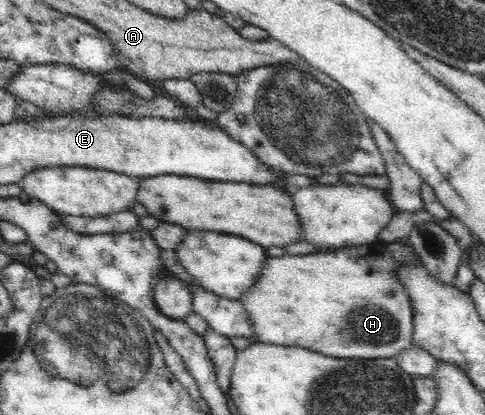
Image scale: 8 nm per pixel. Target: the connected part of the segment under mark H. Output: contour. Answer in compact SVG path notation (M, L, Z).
M379 238L370 244L351 246L341 250L329 250L328 252L307 253L305 255L284 253L281 257L267 255L266 261L262 263L262 270L258 273L258 278L250 289L240 297L240 302L243 304L243 309L245 309L250 319L257 342L289 347L299 345L299 347L305 347L305 349L311 349L311 351L317 351L317 353L323 353L323 355L331 355L331 357L341 357L341 359L349 357L361 359L394 358L413 344L413 312L411 302L404 285L396 276L396 267L399 264L408 264L409 262L419 264L419 259L417 259L411 247L401 245L398 241L387 243Z

